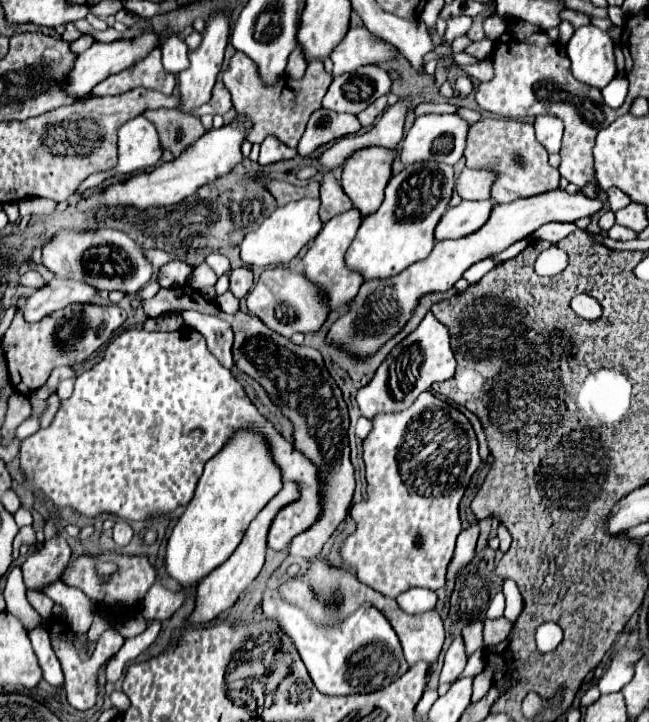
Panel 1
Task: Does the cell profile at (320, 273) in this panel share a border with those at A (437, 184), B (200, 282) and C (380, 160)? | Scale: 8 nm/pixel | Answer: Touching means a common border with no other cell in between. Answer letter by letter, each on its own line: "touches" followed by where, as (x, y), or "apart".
A: touches (346, 252)
B: apart
C: touches (358, 211)

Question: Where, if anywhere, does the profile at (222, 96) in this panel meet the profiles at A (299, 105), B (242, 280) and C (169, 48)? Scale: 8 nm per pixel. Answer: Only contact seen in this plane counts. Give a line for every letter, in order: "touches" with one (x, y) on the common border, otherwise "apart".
A: touches (228, 91)
B: apart
C: apart

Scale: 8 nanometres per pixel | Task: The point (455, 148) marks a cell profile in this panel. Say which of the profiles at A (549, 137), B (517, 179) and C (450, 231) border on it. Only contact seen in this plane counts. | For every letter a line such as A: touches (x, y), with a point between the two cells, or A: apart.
A: apart
B: touches (465, 140)
C: apart

